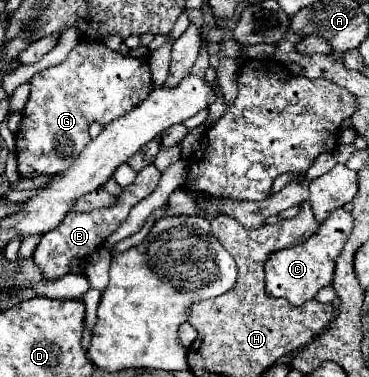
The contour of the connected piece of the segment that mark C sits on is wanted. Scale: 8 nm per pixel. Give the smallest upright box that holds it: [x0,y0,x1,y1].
[265,207,353,307]

